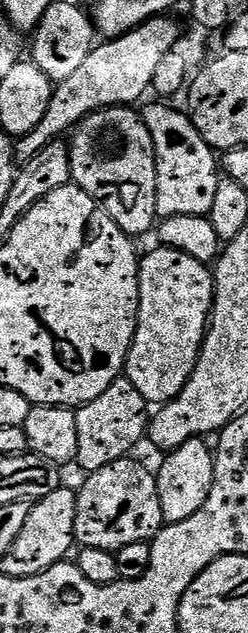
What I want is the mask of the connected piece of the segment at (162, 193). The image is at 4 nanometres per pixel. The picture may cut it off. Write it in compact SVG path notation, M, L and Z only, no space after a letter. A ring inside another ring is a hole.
M168 102L149 103L140 108L141 119L147 125L157 159L157 214L161 219L176 215L208 216L215 202L219 178L219 159L214 148L199 133L199 129L184 110L168 107Z

